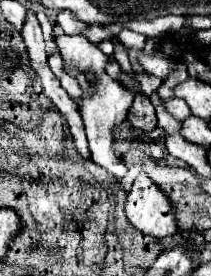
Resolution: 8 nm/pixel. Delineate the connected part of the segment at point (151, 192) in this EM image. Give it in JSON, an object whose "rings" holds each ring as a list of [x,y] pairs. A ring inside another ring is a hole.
{"rings":[[[140,173],[130,187],[126,199],[126,217],[128,223],[144,235],[162,239],[176,233],[172,205],[146,173]]]}

